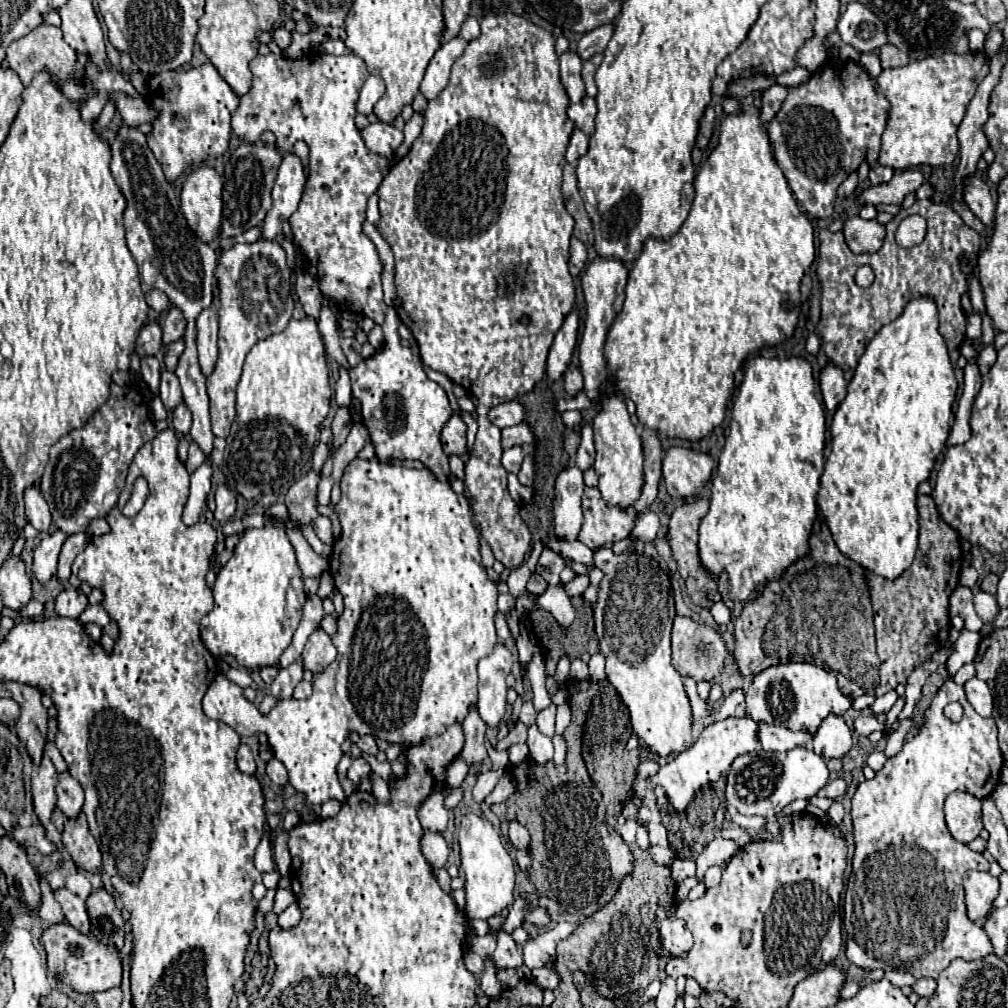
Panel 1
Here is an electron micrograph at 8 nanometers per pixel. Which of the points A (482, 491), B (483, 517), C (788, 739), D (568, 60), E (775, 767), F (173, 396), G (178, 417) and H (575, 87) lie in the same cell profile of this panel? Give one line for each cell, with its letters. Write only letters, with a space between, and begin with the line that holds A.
A B
C
D H
E
F
G

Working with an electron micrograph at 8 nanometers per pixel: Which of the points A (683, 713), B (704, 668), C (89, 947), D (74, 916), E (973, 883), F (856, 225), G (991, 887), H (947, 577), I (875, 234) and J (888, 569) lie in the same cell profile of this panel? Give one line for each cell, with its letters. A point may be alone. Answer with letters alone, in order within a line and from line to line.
A
B
C
D
E G
F I
H
J

